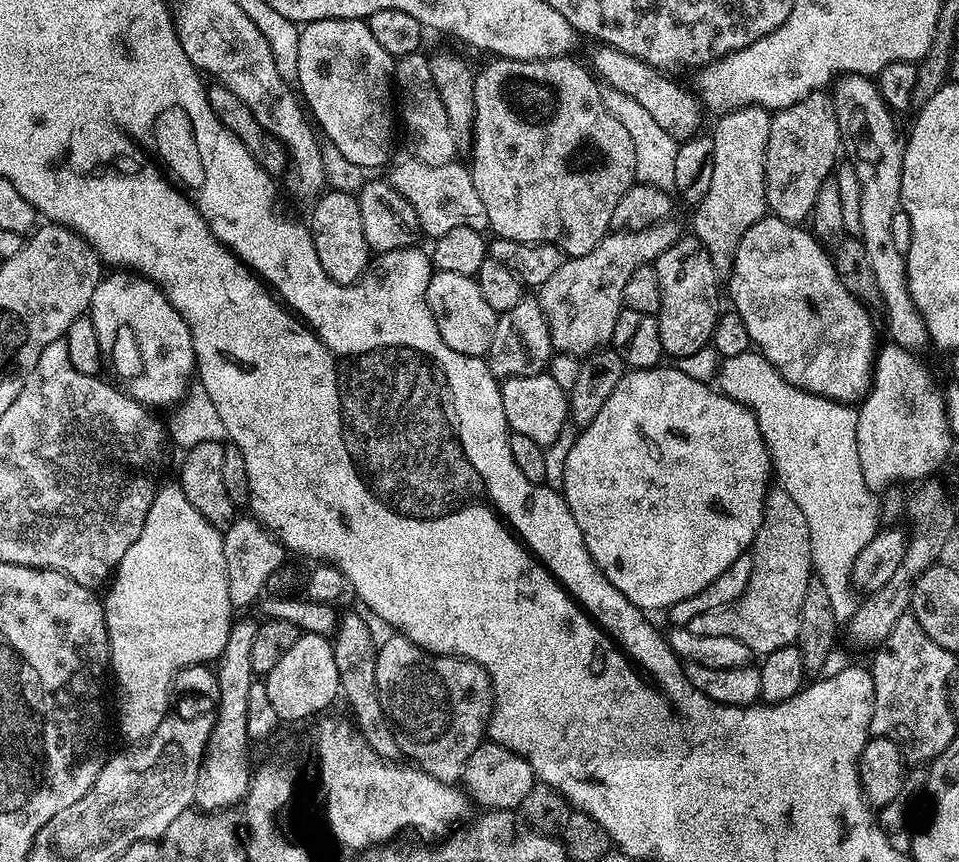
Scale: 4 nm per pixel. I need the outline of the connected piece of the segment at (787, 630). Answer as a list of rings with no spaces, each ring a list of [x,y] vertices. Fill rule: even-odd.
[[[782,486],[769,491],[764,503],[762,526],[754,538],[750,549],[752,569],[750,582],[742,598],[730,606],[718,610],[706,610],[698,618],[690,618],[688,627],[694,636],[715,636],[721,638],[738,638],[757,657],[769,656],[782,646],[796,643],[799,615],[802,614],[802,602],[806,597],[807,584],[814,577],[812,555],[810,554],[810,530],[798,502]]]

